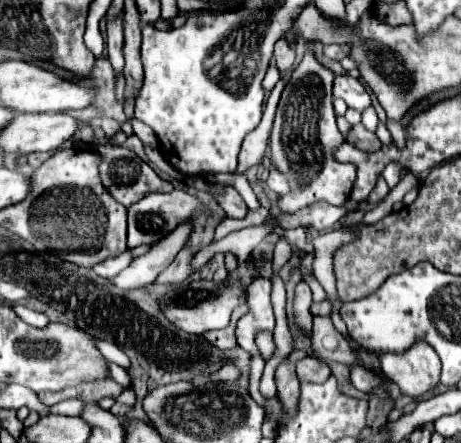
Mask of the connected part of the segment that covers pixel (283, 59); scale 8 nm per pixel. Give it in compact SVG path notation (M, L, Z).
M282 38L282 40L278 40L276 46L274 46L274 58L276 58L276 62L278 62L278 70L280 70L280 72L288 72L288 70L292 68L292 64L294 64L296 52L294 52L294 48L290 48L288 40Z

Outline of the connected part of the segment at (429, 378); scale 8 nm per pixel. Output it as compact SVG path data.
M416 342L402 356L382 356L380 366L400 386L402 394L416 400L438 386L440 358L426 342Z

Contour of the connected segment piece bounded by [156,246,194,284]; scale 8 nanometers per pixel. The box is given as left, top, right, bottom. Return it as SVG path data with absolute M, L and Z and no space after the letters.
M190 246L182 248L182 250L176 254L174 262L158 276L156 282L158 282L158 284L178 284L178 282L186 280L188 276L192 276L194 270L190 270L190 258L194 258L194 250L192 250Z

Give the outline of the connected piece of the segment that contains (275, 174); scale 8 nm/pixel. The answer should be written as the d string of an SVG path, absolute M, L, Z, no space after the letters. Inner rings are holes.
M270 168L270 176L268 176L268 180L266 180L266 186L268 186L272 192L280 194L280 196L290 190L290 188L288 188L288 182L286 182L286 176L280 174L276 168Z

